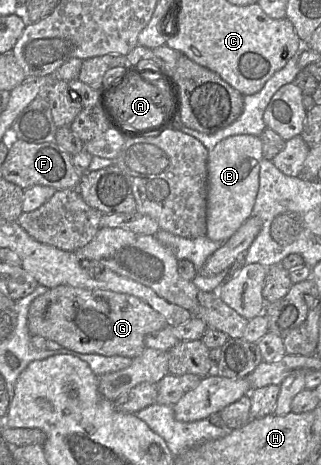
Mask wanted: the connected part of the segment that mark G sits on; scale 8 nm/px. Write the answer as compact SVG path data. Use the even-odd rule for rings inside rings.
M60 285L37 297L28 311L30 335L55 341L83 354L124 356L131 359L146 348L145 336L166 326L165 318L135 296L109 290Z

